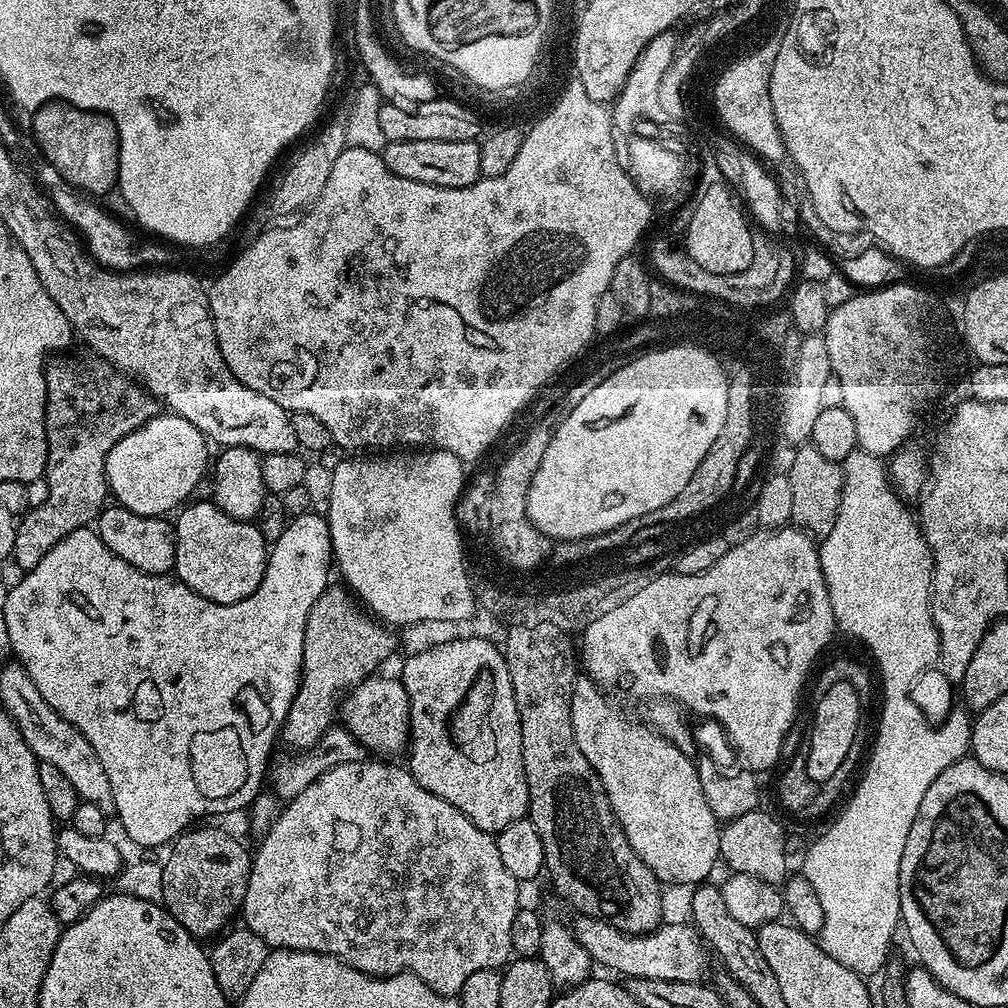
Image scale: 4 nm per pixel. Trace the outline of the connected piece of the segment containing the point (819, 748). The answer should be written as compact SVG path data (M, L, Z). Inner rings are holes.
M838 682L835 686L819 693L820 701L812 712L812 733L806 745L806 774L814 778L817 786L830 778L841 775L844 763L856 744L856 731L860 728L860 696L855 686L848 682Z

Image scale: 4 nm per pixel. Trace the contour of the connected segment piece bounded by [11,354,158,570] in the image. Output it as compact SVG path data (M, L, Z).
M87 355L81 360L53 359L44 370L46 378L44 421L48 443L46 479L50 486L50 494L42 507L31 509L19 517L11 559L16 560L20 570L38 566L38 562L42 562L45 554L55 544L62 542L62 538L66 538L74 530L89 527L99 517L106 507L104 499L109 499L110 496L106 462L111 457L114 446L126 433L144 427L146 422L150 422L158 415L158 401L155 396L148 393L143 384L113 368L108 361L101 360L99 356Z

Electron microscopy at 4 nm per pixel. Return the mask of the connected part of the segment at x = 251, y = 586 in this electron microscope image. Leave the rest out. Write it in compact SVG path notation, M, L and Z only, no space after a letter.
M211 499L192 503L185 503L174 516L175 579L202 594L202 598L210 598L210 602L233 604L250 598L266 574L269 541L262 538L255 523L230 518L230 514L222 511Z

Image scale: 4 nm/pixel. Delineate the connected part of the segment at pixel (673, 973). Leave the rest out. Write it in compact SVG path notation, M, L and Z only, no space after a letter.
M576 914L573 917L570 927L574 938L582 942L582 950L586 950L597 965L605 964L610 971L621 972L621 977L662 978L666 982L700 982L705 979L710 952L691 923L664 922L652 932L631 936L596 916Z

